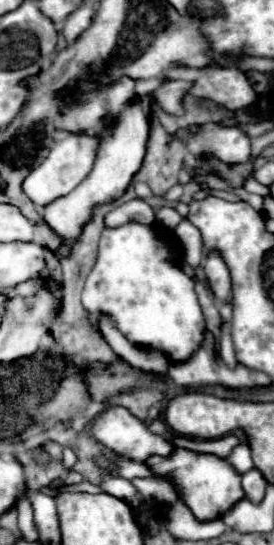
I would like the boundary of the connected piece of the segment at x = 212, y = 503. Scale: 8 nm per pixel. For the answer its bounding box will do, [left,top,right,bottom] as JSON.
[147,449,243,521]

